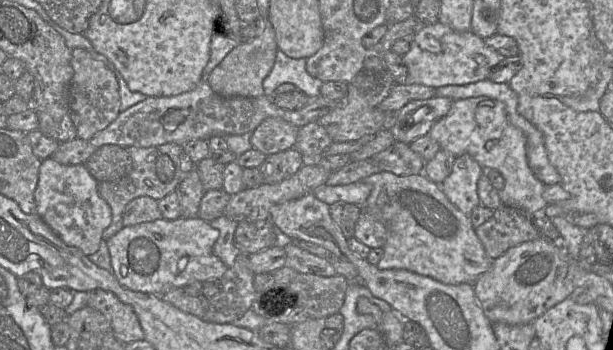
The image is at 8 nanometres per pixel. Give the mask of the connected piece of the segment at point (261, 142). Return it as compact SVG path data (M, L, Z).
M267 118L251 134L251 147L268 156L294 147L299 128L280 118Z

